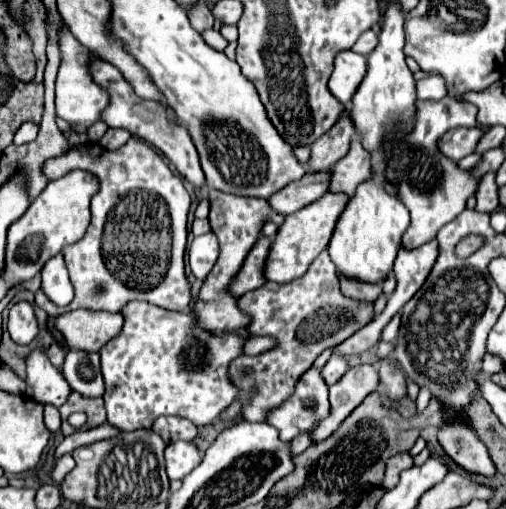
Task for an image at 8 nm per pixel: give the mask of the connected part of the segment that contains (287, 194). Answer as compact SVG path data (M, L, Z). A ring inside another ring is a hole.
M330 171L306 173L296 183L290 183L288 187L284 187L284 191L278 191L276 195L272 195L272 199L268 199L268 203L276 213L290 215L290 213L302 209L304 205L314 203L324 193L328 193L330 177L332 177Z

